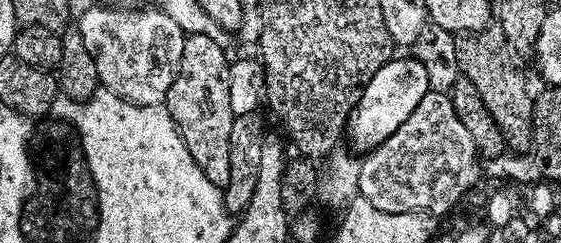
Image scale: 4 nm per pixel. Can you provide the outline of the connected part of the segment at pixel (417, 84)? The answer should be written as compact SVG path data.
M412 55L396 56L387 61L385 67L373 75L373 79L369 79L348 120L346 136L349 141L351 137L352 143L362 151L376 149L382 141L389 139L389 135L393 135L393 131L397 131L397 127L401 127L401 123L405 123L405 119L409 119L409 115L413 115L413 111L417 111L417 103L425 99L429 90L429 77L424 65Z

